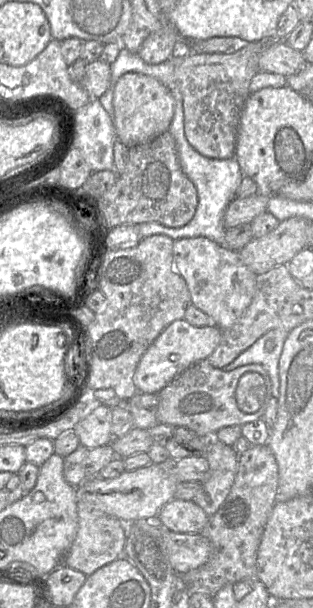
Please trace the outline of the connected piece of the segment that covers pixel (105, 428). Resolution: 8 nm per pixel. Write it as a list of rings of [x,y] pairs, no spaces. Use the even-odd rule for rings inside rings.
[[[100,405],[82,419],[73,429],[80,444],[93,449],[110,444],[113,440],[111,431],[111,408]]]

